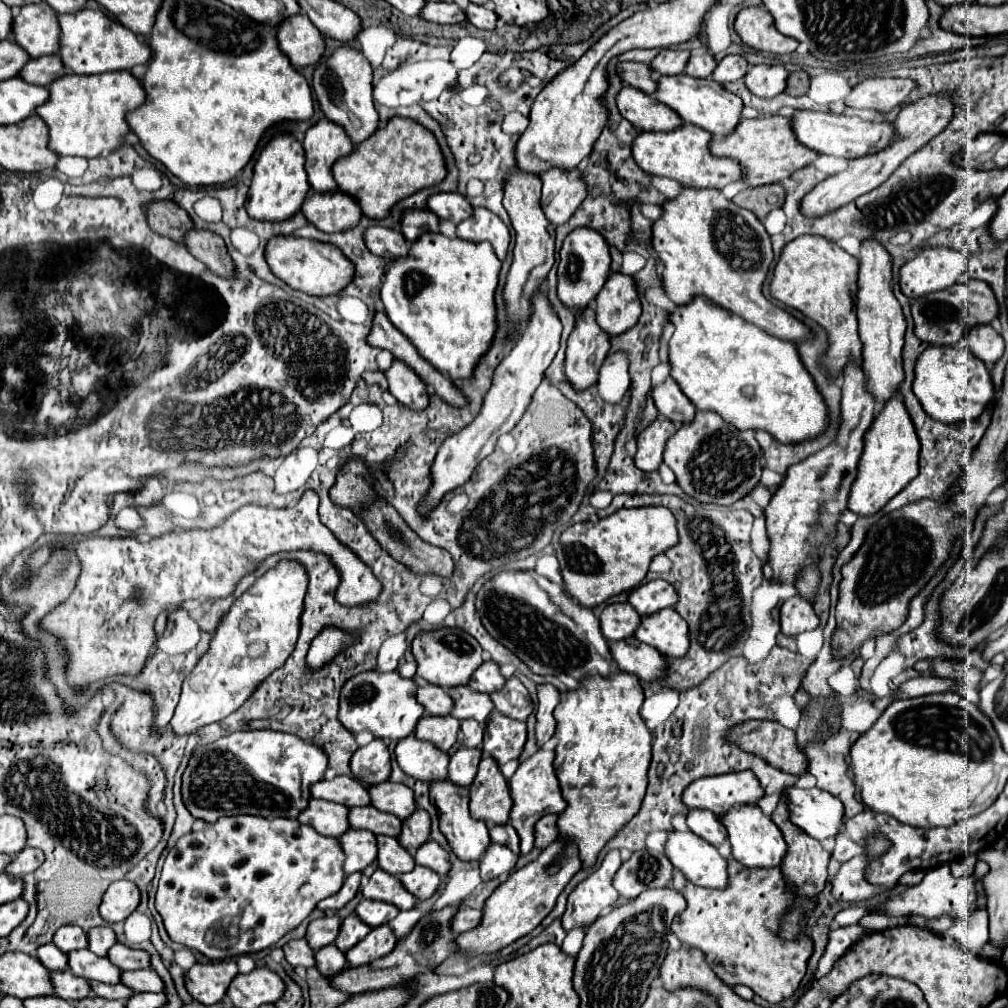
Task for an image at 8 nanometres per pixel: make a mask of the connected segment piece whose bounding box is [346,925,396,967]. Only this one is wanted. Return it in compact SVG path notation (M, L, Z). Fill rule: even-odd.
M380 925L380 927L374 927L358 945L354 945L346 953L346 959L350 967L368 965L374 959L388 955L394 949L394 945L396 945L396 935L390 929L390 925Z

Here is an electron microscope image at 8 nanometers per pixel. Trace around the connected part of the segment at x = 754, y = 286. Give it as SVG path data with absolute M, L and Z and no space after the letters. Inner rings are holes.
M684 187L678 197L664 201L662 217L658 221L654 221L654 225L652 225L652 247L664 265L662 287L676 305L686 305L694 295L704 295L710 301L714 301L716 305L724 307L726 311L740 315L748 323L764 329L766 333L778 337L778 339L798 343L798 341L806 341L812 337L812 333L806 329L804 323L794 319L784 309L778 309L762 295L760 287L762 287L768 267L774 259L770 235L766 233L764 225L760 223L760 219L756 219L754 213L750 213L748 209L742 209L734 201L726 199L720 189Z

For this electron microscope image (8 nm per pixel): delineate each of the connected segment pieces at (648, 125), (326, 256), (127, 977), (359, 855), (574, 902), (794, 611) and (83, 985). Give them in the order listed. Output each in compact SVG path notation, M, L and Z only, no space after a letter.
M630 85L616 95L616 105L624 119L640 131L672 131L682 123L676 111Z
M276 235L268 241L264 251L266 263L270 265L272 273L280 277L284 283L288 283L292 289L304 291L308 295L332 295L344 289L350 283L350 275L354 273L354 265L338 251L336 247L330 247L326 243L318 243L314 239L304 237L284 237Z
M138 969L138 971L124 971L122 983L132 991L164 991L164 983L154 969Z
M348 829L340 837L342 849L346 853L344 861L344 871L346 875L364 871L378 855L376 849L376 835L372 831L362 831L362 829Z
M608 851L602 865L574 887L562 915L562 925L566 931L574 927L588 927L606 907L616 903L618 891L612 887L612 877L620 865L620 851Z
M794 595L780 609L780 631L788 637L796 637L804 631L814 631L818 627L818 617L808 601Z
M52 971L52 983L56 989L58 997L66 999L76 999L76 997L88 997L90 993L90 983L82 977L70 975L70 971Z

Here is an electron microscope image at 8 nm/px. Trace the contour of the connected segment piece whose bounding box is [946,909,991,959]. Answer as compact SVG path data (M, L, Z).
M978 909L970 921L958 919L954 923L954 931L946 931L964 951L978 955L982 959L991 959L984 953L984 945L988 941L988 915L986 909Z

